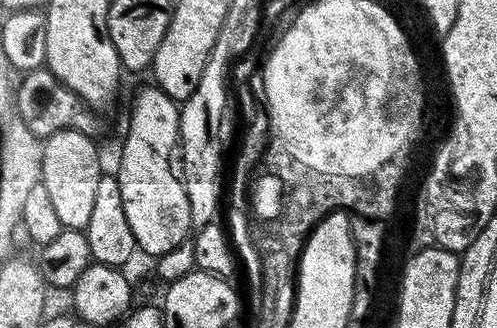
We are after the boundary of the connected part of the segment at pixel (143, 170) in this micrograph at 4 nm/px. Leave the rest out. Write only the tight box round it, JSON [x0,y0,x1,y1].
[115,87,193,257]

